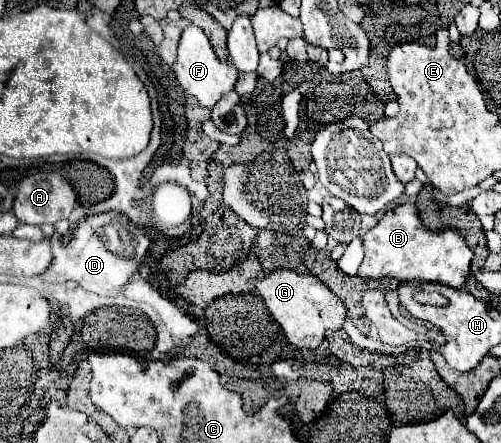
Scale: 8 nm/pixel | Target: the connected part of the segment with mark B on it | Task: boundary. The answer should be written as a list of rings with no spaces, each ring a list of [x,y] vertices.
[[[412,202],[400,204],[388,210],[380,222],[364,234],[366,256],[358,268],[360,278],[396,278],[400,284],[410,280],[440,282],[450,288],[462,288],[470,278],[472,250],[466,246],[464,238],[456,230],[446,230],[442,234],[428,232]]]

